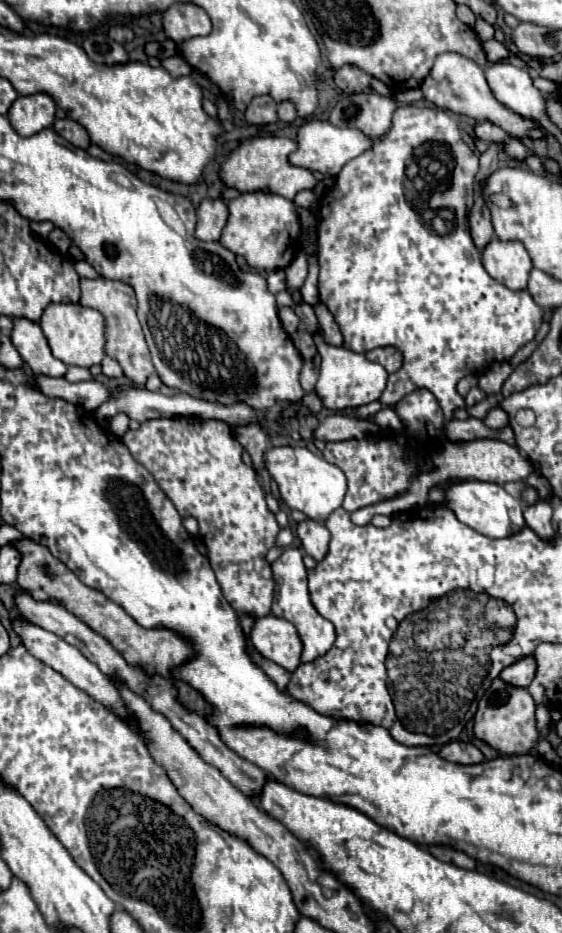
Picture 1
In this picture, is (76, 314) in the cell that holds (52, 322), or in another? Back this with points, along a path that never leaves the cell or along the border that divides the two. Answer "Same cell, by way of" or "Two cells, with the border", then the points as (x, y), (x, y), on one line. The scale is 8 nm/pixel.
Same cell, by way of (61, 309)

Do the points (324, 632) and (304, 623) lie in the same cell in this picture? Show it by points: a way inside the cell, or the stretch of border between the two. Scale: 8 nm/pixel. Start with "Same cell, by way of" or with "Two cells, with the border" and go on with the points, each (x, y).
Same cell, by way of (328, 634), (319, 641)

